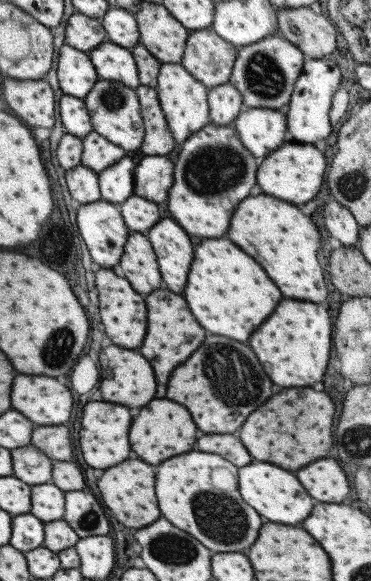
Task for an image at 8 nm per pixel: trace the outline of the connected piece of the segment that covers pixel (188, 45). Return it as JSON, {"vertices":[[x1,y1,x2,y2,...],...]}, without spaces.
{"vertices":[[211,27,199,31,190,31,188,32,188,38,185,40,180,64,195,80,200,81,199,83,209,90,217,85,227,83,237,51,233,46,221,37,217,37]]}

